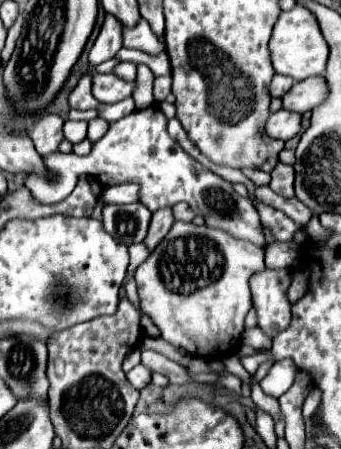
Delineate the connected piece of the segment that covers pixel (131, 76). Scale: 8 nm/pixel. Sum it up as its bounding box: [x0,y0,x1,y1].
[114,63,136,81]

